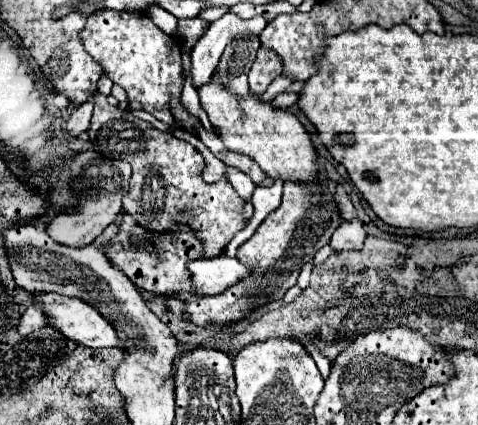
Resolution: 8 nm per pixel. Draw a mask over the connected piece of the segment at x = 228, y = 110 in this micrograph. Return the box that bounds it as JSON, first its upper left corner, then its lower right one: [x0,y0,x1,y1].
[199,79,319,193]

